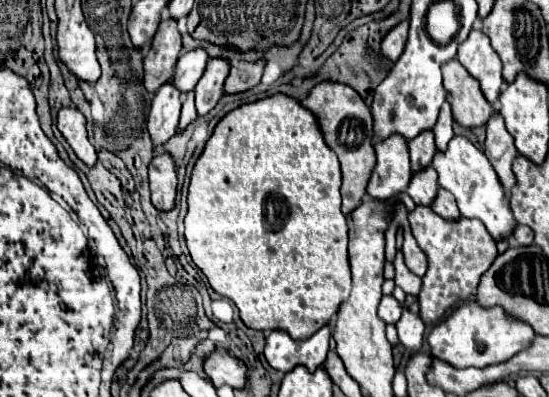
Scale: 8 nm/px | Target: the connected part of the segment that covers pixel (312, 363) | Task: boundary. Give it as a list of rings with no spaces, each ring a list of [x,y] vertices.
[[[324,326],[308,340],[292,340],[286,332],[274,330],[266,338],[264,358],[266,362],[280,372],[290,372],[296,366],[304,366],[306,370],[316,370],[324,364],[328,354],[330,328]]]

